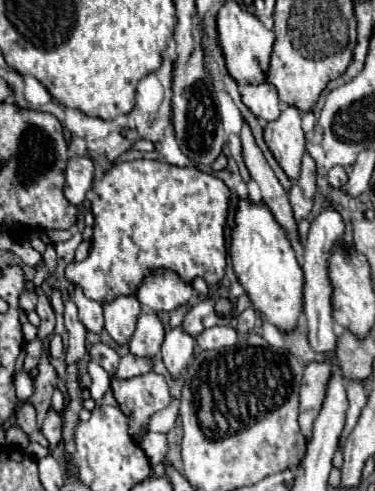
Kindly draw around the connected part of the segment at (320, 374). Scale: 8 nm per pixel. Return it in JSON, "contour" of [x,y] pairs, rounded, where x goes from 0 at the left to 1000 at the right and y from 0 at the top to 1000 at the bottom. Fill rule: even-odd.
{"contour":[[[827,737],[811,754],[811,770],[800,786],[800,851],[795,855],[816,896],[832,884],[832,864],[843,847],[853,843],[880,766],[885,766],[880,737]]]}

